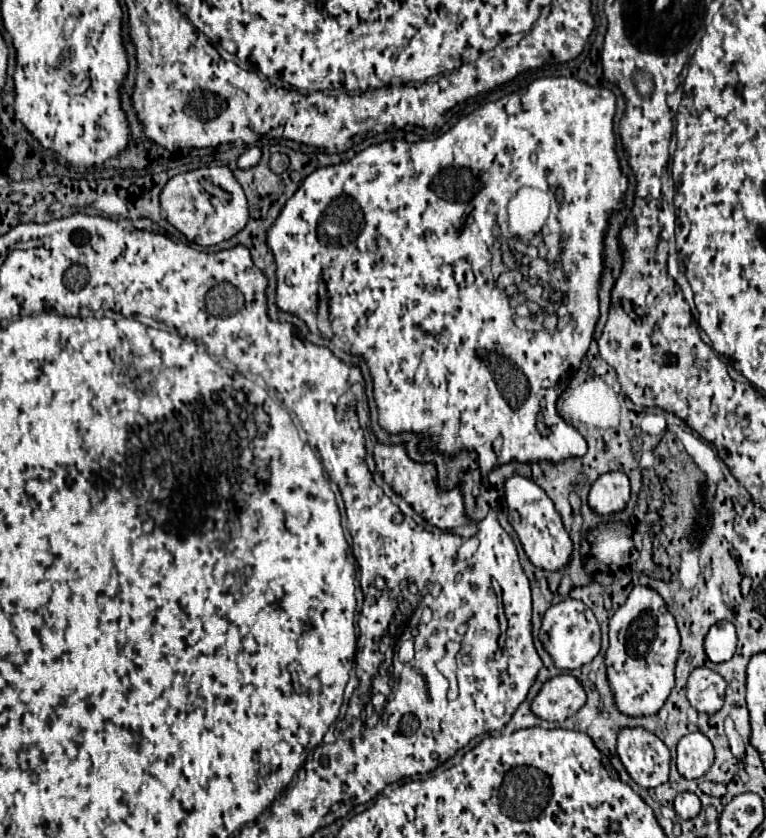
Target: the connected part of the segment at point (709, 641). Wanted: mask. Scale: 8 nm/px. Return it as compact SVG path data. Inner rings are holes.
M717 622L705 636L705 654L713 664L733 658L737 646L735 626L731 622Z

